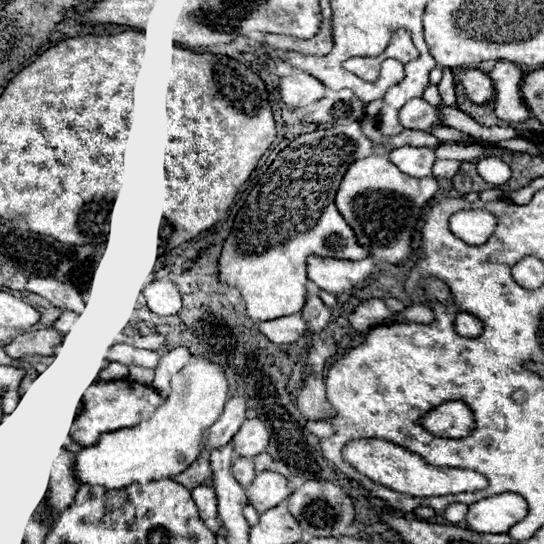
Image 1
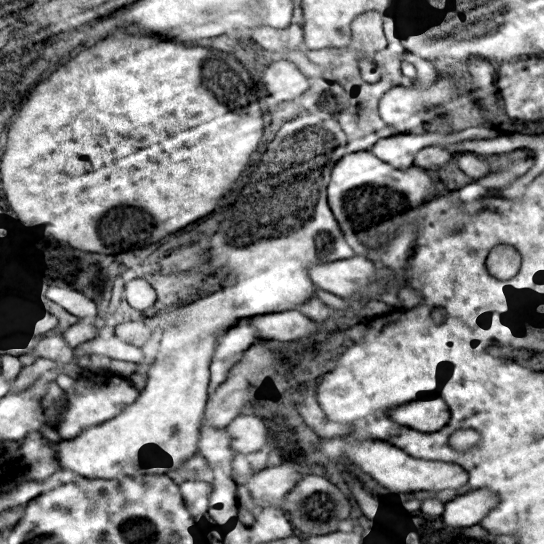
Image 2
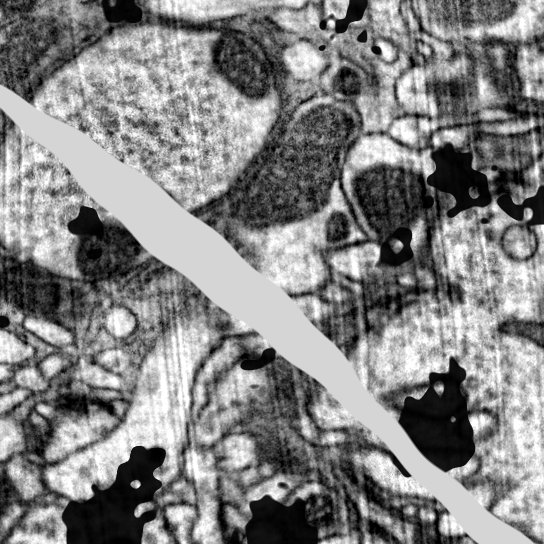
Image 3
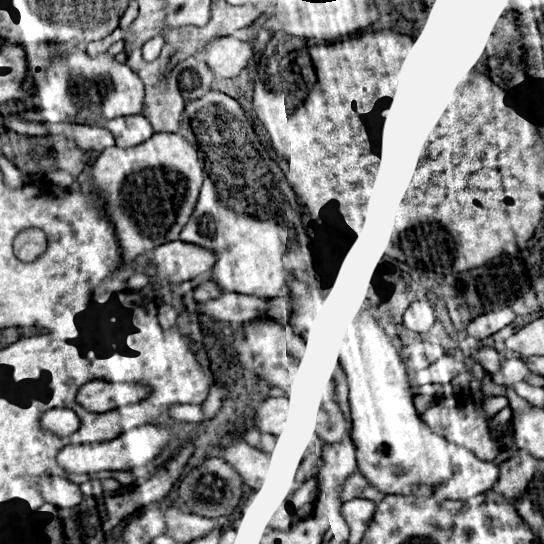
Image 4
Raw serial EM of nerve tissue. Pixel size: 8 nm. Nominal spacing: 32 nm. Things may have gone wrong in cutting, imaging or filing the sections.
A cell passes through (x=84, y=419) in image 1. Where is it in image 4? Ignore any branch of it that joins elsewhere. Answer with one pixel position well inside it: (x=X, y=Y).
(x=456, y=419)

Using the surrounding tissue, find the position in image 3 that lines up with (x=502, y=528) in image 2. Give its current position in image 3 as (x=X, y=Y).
(x=512, y=516)

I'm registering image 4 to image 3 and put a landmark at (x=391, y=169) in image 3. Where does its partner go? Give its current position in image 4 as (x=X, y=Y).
(x=153, y=169)

